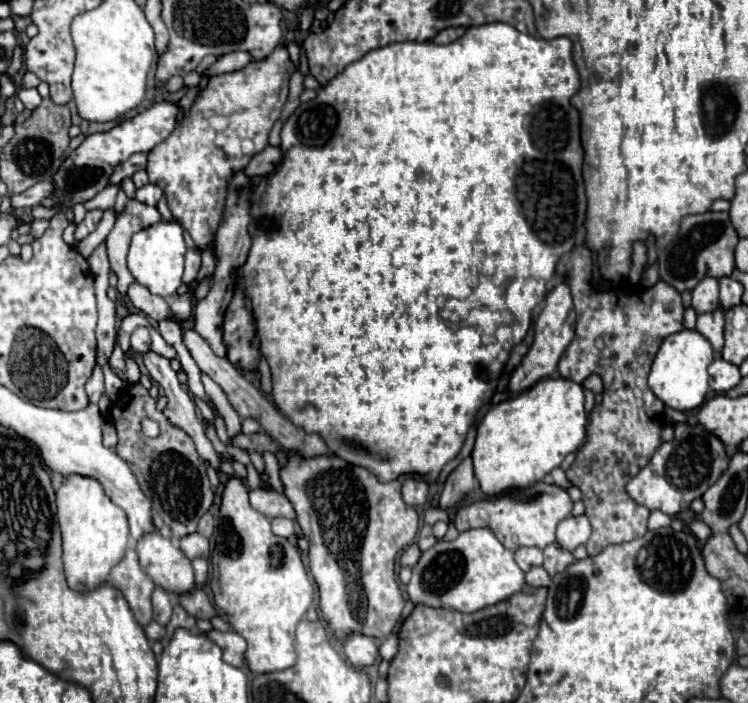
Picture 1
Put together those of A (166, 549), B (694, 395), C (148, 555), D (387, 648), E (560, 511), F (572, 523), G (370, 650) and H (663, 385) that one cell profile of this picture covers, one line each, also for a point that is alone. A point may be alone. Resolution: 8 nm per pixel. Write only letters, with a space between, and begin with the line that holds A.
A C
B H
D
E
F
G

